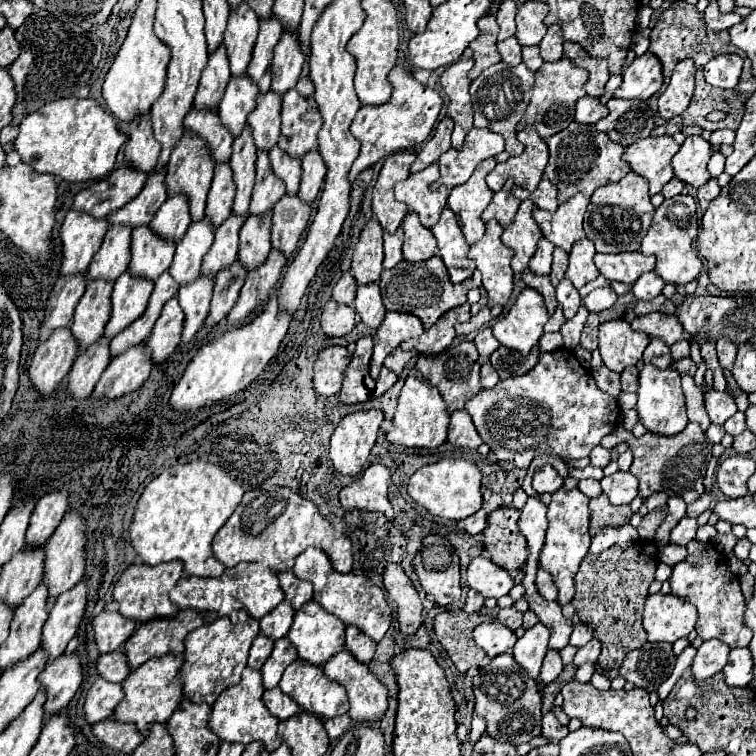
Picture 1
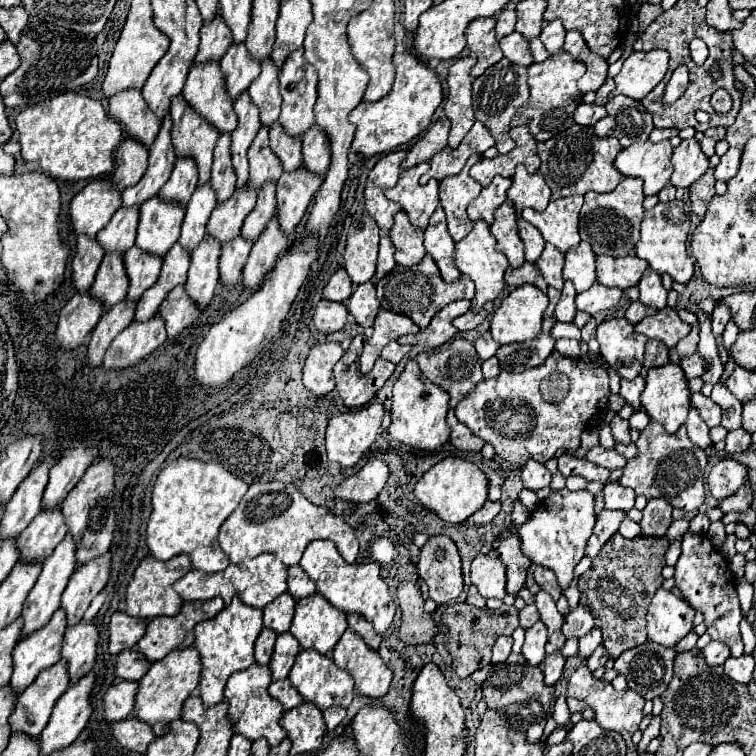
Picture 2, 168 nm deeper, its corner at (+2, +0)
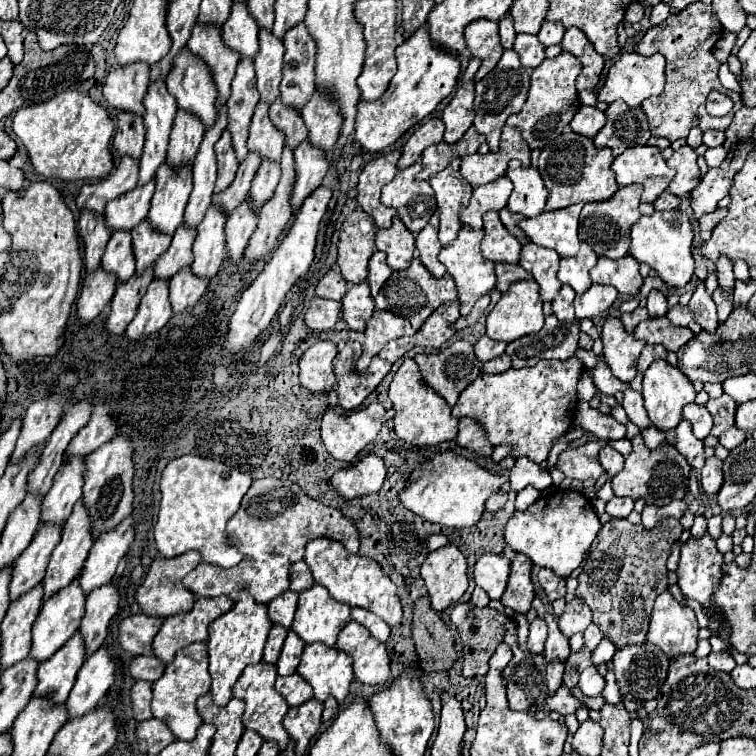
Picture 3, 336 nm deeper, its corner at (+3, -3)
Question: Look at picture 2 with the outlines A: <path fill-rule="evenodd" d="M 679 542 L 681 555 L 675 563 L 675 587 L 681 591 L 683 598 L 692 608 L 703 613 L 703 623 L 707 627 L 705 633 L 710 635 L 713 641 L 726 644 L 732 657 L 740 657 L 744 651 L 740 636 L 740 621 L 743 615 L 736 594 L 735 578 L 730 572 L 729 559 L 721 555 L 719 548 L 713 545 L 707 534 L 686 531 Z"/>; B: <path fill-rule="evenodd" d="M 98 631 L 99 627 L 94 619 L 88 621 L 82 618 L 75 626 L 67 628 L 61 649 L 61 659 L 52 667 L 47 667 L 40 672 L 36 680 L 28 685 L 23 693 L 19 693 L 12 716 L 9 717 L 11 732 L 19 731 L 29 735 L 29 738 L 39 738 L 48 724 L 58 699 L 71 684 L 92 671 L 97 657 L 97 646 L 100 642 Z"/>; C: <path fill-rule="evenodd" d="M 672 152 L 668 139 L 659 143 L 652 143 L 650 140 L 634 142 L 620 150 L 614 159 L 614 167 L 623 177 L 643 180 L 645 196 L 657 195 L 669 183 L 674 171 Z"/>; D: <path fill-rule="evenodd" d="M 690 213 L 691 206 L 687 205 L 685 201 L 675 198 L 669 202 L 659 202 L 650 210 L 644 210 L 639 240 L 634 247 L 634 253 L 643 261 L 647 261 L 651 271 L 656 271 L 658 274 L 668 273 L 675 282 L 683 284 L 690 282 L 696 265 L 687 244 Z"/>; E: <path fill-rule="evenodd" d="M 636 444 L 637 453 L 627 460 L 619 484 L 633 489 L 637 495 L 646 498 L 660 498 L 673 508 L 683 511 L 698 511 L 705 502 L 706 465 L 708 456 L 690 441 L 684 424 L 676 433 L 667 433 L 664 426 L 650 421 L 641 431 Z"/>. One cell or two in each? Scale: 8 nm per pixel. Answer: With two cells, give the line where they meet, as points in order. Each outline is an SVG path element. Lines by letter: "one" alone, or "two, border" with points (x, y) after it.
A: one
B: two, border (61, 658), (66, 662), (70, 684)
C: one
D: one
E: one

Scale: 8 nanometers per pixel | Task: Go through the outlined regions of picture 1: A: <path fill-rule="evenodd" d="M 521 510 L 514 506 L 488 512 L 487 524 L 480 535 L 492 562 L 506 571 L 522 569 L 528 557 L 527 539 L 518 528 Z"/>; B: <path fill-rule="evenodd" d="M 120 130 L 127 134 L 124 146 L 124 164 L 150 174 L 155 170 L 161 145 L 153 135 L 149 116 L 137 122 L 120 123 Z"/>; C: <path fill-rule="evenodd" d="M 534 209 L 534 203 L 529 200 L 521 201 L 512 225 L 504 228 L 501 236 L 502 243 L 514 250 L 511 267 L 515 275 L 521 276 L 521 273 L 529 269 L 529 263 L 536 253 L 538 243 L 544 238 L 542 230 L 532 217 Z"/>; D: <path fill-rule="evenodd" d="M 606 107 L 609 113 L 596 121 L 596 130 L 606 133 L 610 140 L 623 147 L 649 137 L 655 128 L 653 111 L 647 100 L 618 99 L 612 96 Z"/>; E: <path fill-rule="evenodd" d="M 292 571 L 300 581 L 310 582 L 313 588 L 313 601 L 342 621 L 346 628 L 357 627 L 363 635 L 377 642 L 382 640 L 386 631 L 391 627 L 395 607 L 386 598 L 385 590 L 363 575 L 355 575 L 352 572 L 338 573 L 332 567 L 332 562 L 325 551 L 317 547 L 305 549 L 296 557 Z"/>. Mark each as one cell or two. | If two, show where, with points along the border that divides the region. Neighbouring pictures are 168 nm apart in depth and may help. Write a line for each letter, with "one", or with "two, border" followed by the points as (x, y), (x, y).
A: one
B: one
C: one
D: one
E: one

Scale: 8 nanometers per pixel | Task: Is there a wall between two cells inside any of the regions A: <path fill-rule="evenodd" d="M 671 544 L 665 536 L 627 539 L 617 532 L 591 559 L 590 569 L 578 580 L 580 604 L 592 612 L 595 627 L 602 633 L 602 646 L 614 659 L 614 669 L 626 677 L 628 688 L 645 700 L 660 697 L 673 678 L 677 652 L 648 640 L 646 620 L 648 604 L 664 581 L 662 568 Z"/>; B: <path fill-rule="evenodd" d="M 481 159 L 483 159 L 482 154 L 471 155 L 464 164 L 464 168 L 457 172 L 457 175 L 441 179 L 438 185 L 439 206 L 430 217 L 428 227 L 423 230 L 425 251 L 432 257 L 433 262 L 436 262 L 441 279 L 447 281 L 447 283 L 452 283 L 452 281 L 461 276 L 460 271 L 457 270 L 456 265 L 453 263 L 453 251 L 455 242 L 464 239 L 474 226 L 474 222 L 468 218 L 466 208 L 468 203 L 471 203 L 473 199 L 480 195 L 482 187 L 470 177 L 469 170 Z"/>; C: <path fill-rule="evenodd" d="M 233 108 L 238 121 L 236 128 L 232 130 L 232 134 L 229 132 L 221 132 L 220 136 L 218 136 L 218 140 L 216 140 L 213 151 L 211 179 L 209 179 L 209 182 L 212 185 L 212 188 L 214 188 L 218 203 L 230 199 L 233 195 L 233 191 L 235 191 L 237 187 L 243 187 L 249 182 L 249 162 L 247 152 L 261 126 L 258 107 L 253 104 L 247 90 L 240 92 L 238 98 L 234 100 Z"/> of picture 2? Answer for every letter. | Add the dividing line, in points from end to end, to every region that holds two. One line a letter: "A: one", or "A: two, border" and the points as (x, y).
A: two, border (647, 640), (642, 644), (627, 648), (615, 660)
B: two, border (440, 205), (445, 217), (446, 232), (454, 242)
C: two, border (231, 134), (230, 157), (231, 165), (236, 175), (237, 186)

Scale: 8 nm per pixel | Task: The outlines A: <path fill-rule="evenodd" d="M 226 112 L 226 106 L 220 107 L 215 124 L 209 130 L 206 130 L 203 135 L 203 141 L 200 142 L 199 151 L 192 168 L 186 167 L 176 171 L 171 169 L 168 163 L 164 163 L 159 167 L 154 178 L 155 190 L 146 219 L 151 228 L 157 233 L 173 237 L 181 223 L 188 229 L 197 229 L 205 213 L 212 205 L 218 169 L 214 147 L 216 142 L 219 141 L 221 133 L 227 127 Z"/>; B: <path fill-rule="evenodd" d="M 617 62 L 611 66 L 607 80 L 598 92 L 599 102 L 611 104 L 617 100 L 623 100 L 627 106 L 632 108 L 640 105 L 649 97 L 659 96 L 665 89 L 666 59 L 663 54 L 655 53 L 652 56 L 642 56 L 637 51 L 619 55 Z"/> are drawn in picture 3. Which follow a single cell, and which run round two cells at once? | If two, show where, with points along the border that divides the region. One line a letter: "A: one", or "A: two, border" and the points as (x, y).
A: two, border (191, 168), (191, 190), (183, 210), (182, 222)
B: one

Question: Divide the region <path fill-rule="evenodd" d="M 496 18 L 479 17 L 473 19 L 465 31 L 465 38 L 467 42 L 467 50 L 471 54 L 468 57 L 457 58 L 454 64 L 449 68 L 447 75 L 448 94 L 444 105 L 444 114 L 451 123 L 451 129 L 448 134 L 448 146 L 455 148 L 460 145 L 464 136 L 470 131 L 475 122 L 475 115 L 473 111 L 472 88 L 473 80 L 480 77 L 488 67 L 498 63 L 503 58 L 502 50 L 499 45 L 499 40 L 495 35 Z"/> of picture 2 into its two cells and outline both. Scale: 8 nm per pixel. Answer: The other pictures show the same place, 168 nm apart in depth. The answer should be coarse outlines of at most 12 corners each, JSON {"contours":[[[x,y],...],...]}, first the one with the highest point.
{"contours":[[[494,16],[473,19],[467,50],[473,80],[503,58]],[[474,56],[457,58],[447,75],[448,146],[460,145],[475,122]]]}

